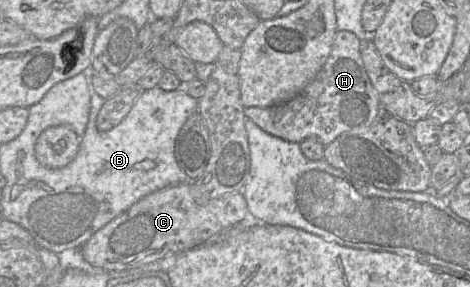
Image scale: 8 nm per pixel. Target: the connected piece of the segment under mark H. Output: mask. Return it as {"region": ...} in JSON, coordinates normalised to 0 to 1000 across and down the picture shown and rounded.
{"region":[[[715,108],[706,174],[668,279],[621,348],[577,373],[523,373],[519,401],[564,460],[615,495],[672,481],[689,509],[726,467],[774,449],[811,401],[804,328],[777,244],[768,143],[745,108]]]}

